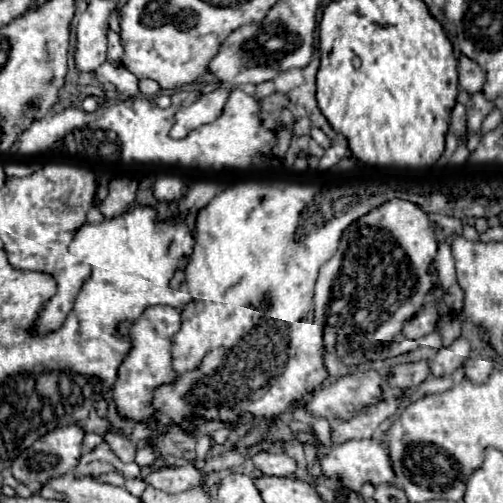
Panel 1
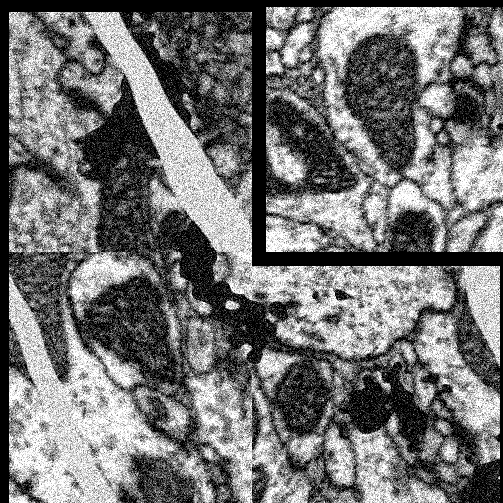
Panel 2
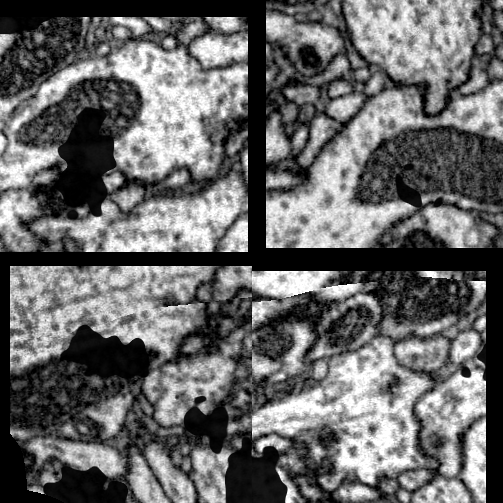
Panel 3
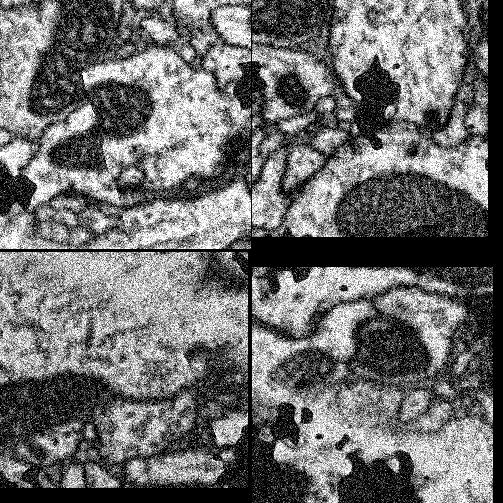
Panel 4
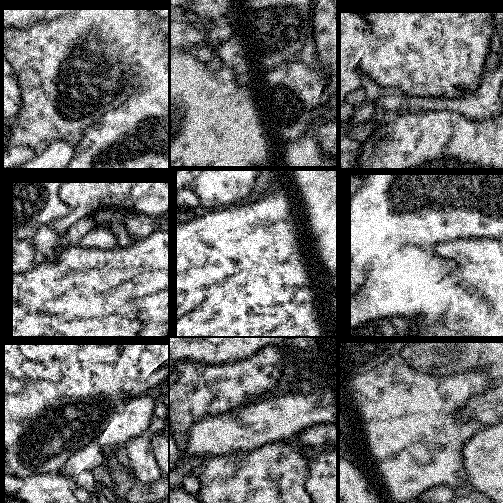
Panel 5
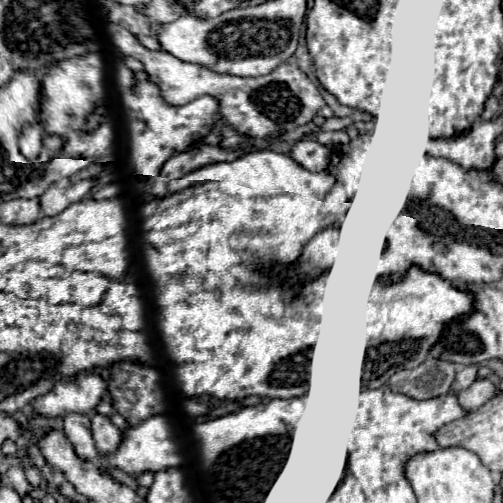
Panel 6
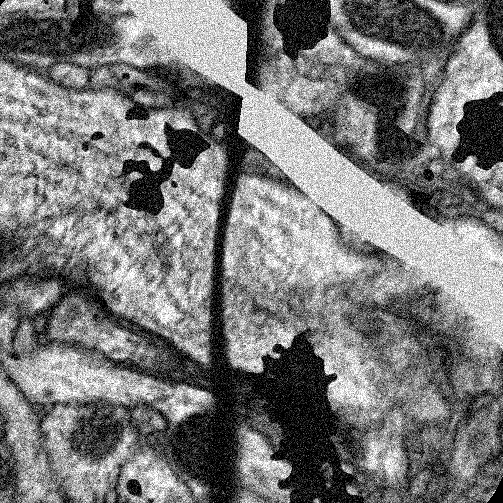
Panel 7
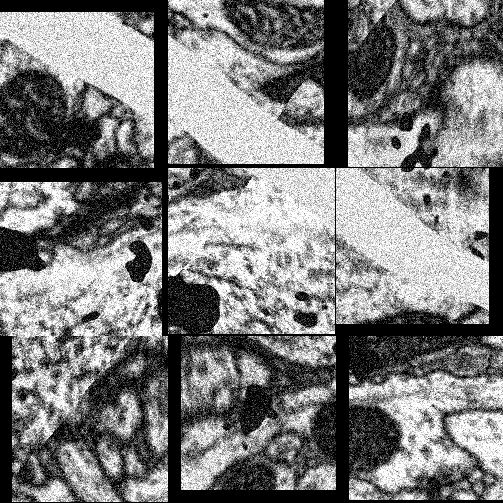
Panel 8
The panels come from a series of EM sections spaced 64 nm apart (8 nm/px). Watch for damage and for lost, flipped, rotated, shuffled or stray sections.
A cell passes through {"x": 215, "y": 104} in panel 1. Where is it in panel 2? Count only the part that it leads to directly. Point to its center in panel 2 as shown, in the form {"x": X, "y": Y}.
{"x": 337, "y": 455}

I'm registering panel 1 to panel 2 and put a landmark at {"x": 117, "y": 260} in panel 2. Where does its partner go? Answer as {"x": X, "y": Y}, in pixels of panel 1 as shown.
{"x": 433, "y": 249}

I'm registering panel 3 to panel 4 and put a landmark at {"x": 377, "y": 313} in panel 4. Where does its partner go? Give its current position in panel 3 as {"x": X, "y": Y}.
{"x": 412, "y": 240}

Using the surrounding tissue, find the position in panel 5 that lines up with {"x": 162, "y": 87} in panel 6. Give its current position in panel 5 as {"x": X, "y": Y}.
{"x": 227, "y": 74}

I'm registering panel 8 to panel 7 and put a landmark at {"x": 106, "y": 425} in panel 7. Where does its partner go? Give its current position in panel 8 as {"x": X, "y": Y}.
{"x": 251, "y": 484}

